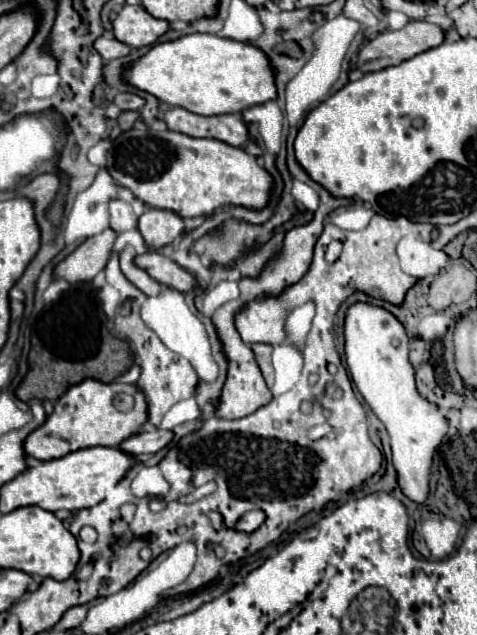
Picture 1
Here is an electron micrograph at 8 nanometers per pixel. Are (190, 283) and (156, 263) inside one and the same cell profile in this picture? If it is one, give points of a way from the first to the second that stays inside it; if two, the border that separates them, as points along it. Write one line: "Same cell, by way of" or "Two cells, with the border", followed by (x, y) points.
Same cell, by way of (173, 268)

